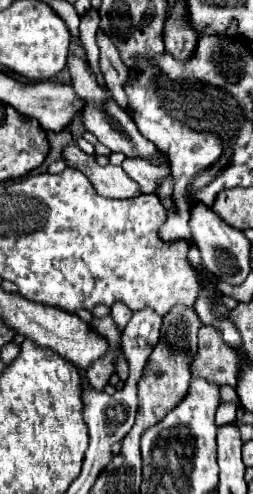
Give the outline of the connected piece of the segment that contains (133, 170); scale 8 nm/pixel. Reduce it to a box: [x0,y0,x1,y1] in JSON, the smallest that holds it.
[122,156,168,194]

